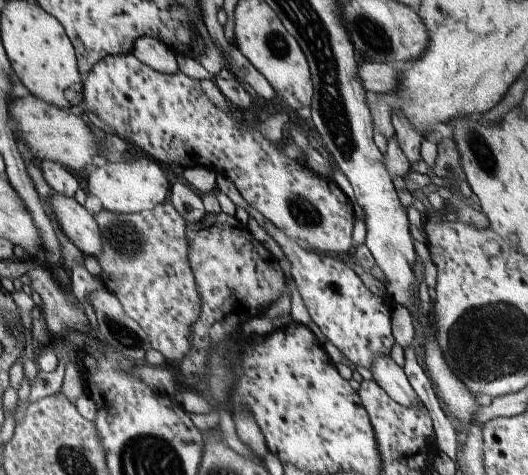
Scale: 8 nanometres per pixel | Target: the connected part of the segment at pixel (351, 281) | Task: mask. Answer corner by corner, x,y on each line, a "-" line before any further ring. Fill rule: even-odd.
269,220
265,222
266,232
275,239
283,250
284,255
291,264
291,279
297,284
298,292
301,294
305,307
310,313
310,318
319,327
323,335
331,341
343,355
355,366
361,365
370,369
372,359
379,354
390,355
390,349
395,343
391,334
391,299
377,297
363,284
353,269
349,268
343,260
338,260
335,255
319,255
313,251
306,251
293,238
287,237
275,224
271,225

